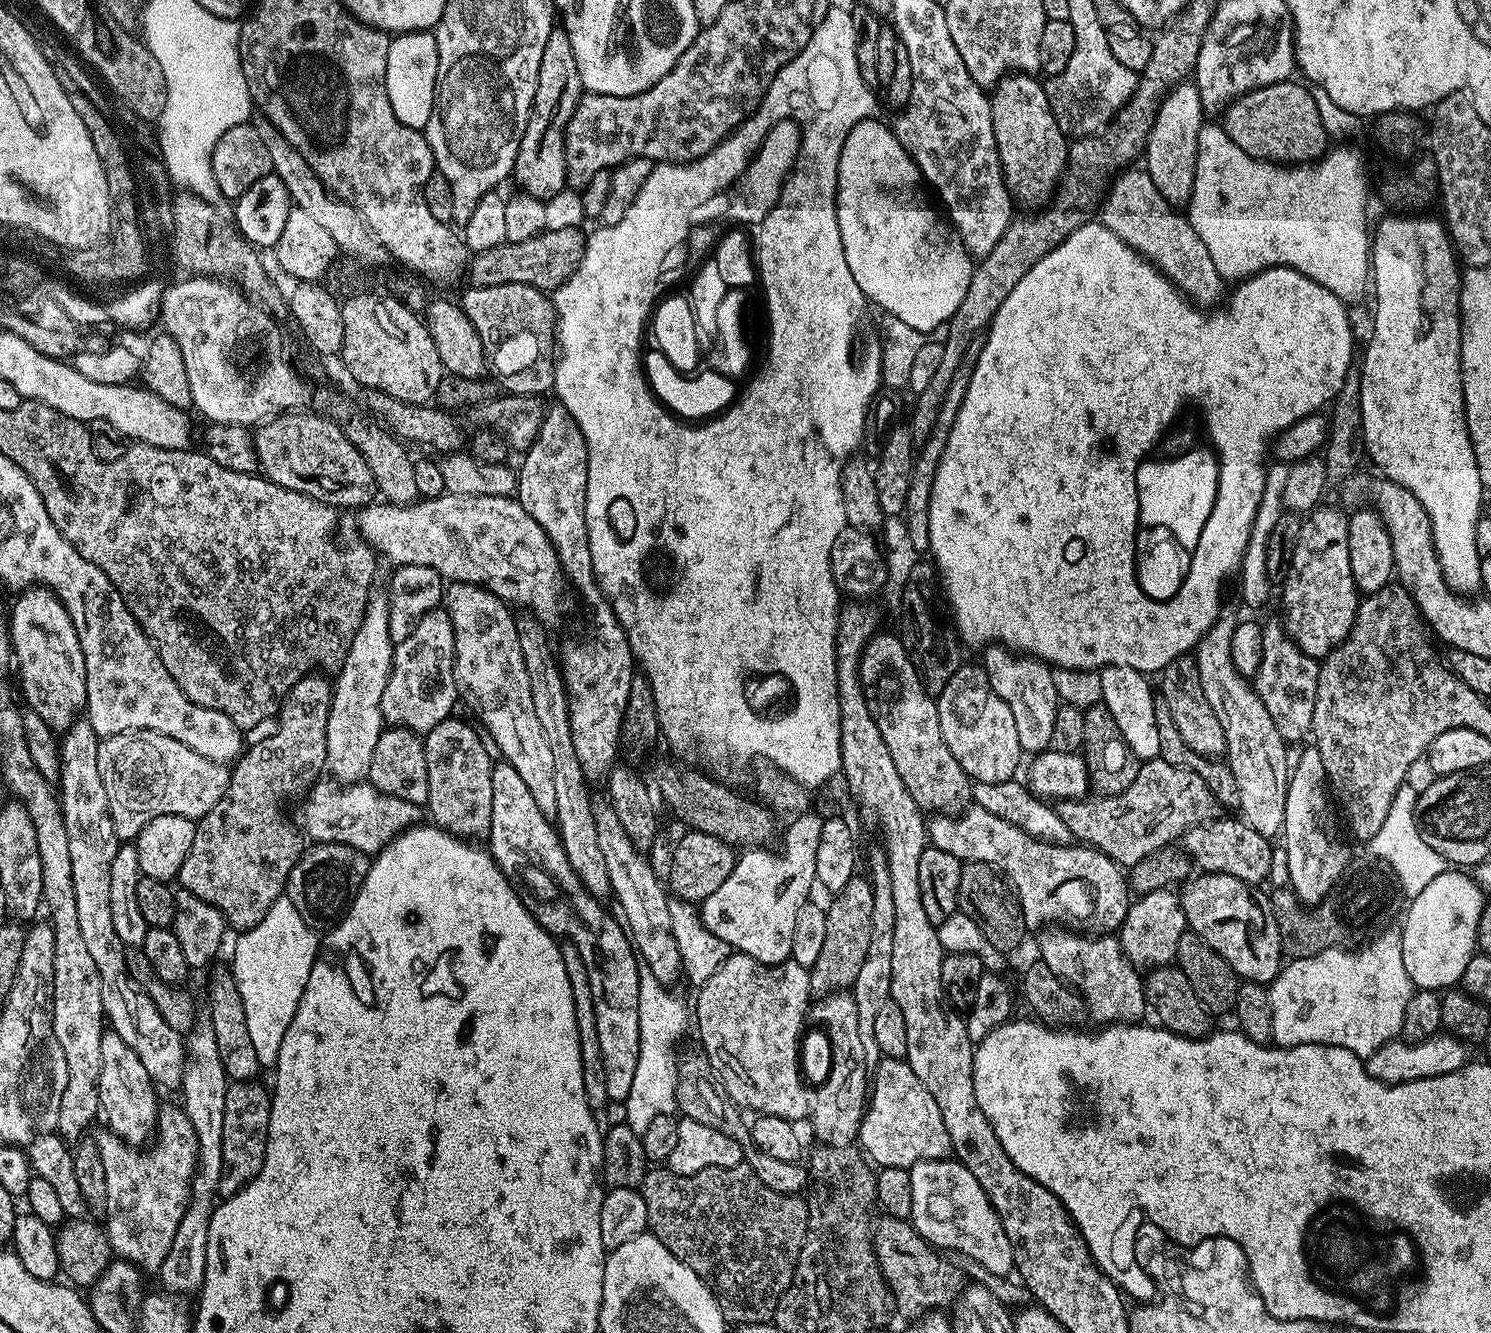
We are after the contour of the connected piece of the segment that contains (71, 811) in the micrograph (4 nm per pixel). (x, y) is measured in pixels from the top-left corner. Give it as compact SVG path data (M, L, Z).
M87 718L73 720L59 741L58 801L66 826L66 842L70 842L78 930L82 930L86 950L90 950L90 958L94 958L94 966L100 972L102 1006L111 1031L117 1032L122 1042L142 1058L142 1066L146 1066L153 1084L161 1089L179 1089L184 1079L185 1037L168 1025L151 998L132 981L124 961L126 949L114 931L114 914L110 914L110 862L114 862L121 841L114 834L106 786L102 786L102 774L98 774L99 745Z

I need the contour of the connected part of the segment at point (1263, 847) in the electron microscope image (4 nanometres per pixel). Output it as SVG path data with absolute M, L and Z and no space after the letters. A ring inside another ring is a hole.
M1224 819L1208 820L1204 824L1195 824L1189 828L1182 836L1183 851L1197 869L1204 872L1225 872L1242 882L1260 886L1272 868L1270 840L1244 823L1243 819Z

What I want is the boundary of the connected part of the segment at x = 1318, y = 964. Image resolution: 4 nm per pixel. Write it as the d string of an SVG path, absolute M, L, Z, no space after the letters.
M1384 930L1355 950L1330 948L1310 958L1288 960L1281 967L1280 975L1267 985L1267 989L1272 1015L1272 1039L1279 1047L1329 1044L1342 1046L1355 1056L1366 1058L1374 1054L1378 1046L1400 1036L1402 1022L1406 1018L1406 1002L1410 1002L1414 985L1406 974L1406 965L1402 962L1399 931Z

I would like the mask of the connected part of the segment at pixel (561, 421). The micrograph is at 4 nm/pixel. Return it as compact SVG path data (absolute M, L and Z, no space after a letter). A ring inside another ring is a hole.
M556 402L553 405L553 408L547 409L546 415L540 422L540 429L537 430L537 438L532 448L523 453L524 461L521 462L520 468L518 467L518 499L526 514L530 514L530 518L534 518L538 526L542 526L546 538L554 546L560 569L564 572L565 581L570 582L571 591L575 595L577 592L581 602L588 607L588 624L592 627L592 640L576 640L573 644L562 645L558 648L558 663L560 676L564 679L564 689L568 695L568 717L574 742L574 754L578 754L578 762L589 781L603 781L618 760L616 752L618 756L620 728L630 698L630 682L634 675L634 657L624 628L614 614L612 603L604 597L604 591L596 581L594 562L590 558L588 527L584 517L586 478L588 477L586 442L582 438L582 430L578 422L567 412L563 404Z

